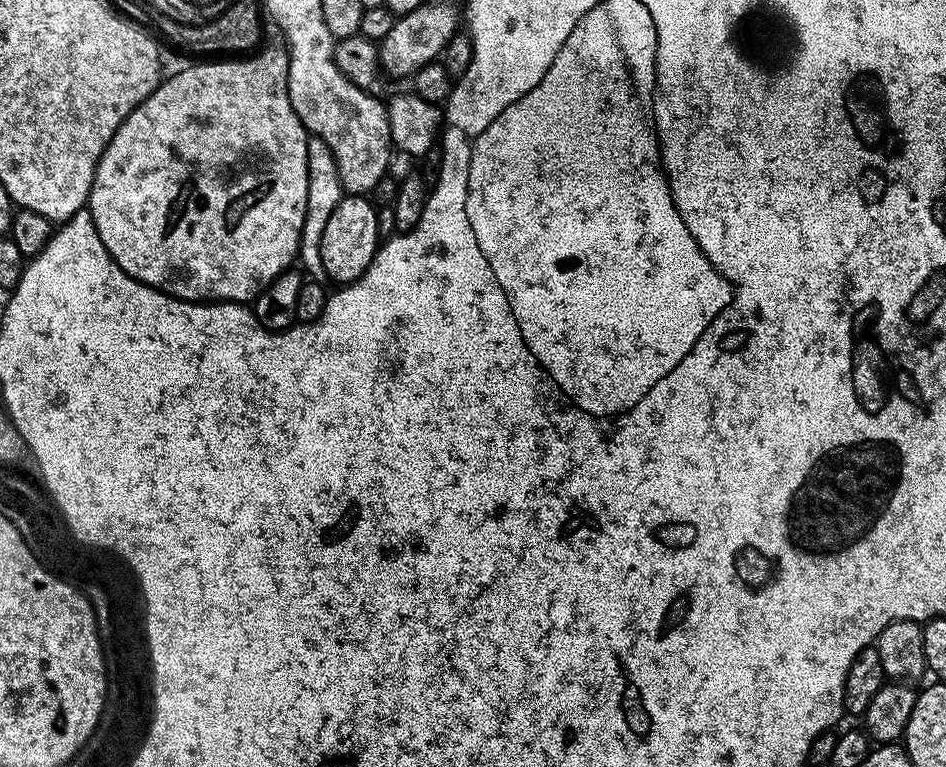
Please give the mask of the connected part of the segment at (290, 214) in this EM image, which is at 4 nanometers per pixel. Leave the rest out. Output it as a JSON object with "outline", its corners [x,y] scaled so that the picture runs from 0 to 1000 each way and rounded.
{"outline":[[[299,57],[278,59],[265,76],[233,76],[229,83],[203,83],[191,94],[186,94],[182,100],[174,103],[165,113],[153,130],[141,143],[129,159],[127,168],[121,175],[121,180],[114,186],[114,194],[108,201],[108,206],[101,218],[101,231],[97,239],[97,250],[93,256],[92,275],[97,279],[97,288],[104,300],[104,310],[108,310],[108,321],[125,342],[125,347],[133,357],[137,357],[143,365],[149,365],[151,370],[158,370],[161,375],[168,375],[170,381],[177,381],[179,386],[185,386],[188,391],[202,391],[204,394],[262,394],[275,385],[292,361],[303,355],[310,348],[317,326],[317,306],[319,305],[319,289],[323,284],[323,248],[326,246],[326,184],[328,173],[315,154],[311,143],[309,130],[304,125],[304,69]]]}

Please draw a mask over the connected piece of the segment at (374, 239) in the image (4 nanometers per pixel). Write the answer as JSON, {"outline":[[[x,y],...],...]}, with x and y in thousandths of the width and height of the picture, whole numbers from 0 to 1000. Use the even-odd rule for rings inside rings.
{"outline":[[[381,253],[365,254],[357,263],[353,279],[349,279],[349,289],[345,289],[345,300],[340,300],[340,347],[341,359],[356,365],[356,372],[371,370],[377,365],[397,335],[400,319],[403,317],[402,292],[397,288],[397,276],[393,266]]]}

